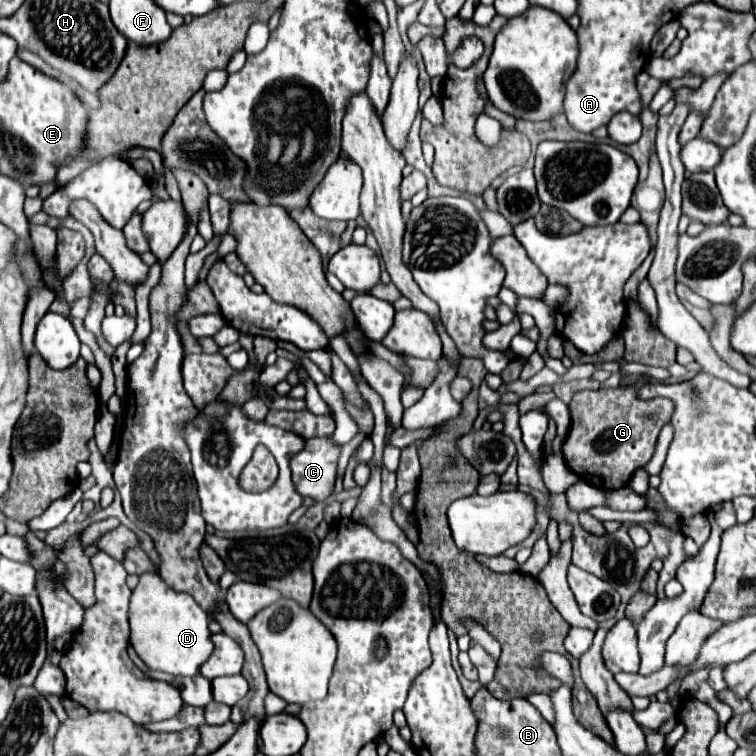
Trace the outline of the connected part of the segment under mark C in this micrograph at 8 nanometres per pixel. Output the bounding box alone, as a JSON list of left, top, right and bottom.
[291,436,341,502]

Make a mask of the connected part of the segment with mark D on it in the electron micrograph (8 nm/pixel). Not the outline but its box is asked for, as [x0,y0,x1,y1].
[129,572,213,676]

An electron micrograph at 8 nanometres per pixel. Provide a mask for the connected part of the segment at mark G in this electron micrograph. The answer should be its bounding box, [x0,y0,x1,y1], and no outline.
[563,386,673,490]

